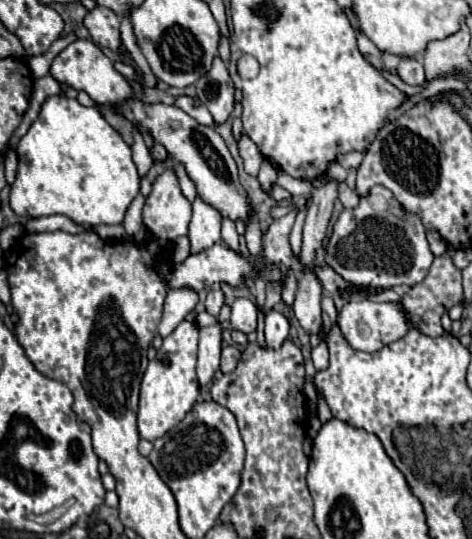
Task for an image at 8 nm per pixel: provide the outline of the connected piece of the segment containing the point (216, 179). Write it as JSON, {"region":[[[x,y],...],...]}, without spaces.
{"region":[[[129,100],[123,106],[117,106],[117,110],[133,124],[139,124],[141,132],[151,132],[157,142],[161,142],[169,154],[175,156],[177,162],[185,164],[187,174],[197,186],[197,194],[211,206],[215,206],[221,216],[237,220],[243,218],[249,222],[249,206],[245,202],[247,192],[239,184],[237,166],[223,142],[223,138],[211,128],[203,126],[197,120],[193,120],[189,114],[185,114],[177,106],[165,106],[165,104],[147,104],[143,100]]]}

